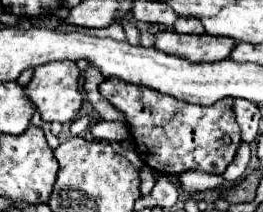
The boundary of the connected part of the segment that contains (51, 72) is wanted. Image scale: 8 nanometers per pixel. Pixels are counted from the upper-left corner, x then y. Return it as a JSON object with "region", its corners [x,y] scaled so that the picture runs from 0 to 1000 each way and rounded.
{"region":[[[179,297],[163,316],[133,325],[133,354],[118,392],[103,401],[103,448],[133,486],[133,505],[156,533],[156,561],[194,580],[270,580],[316,486],[316,458],[300,439],[300,316],[293,297]]]}

